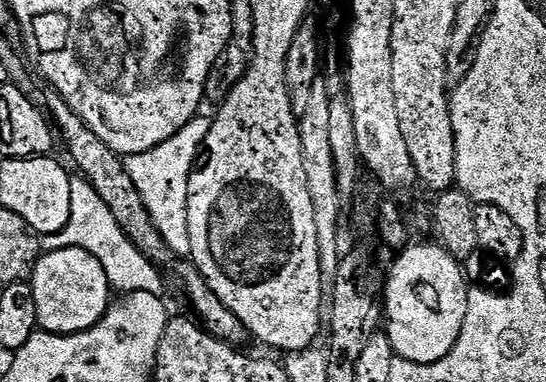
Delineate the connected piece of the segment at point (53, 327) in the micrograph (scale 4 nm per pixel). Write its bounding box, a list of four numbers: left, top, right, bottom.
[29,246,113,332]

